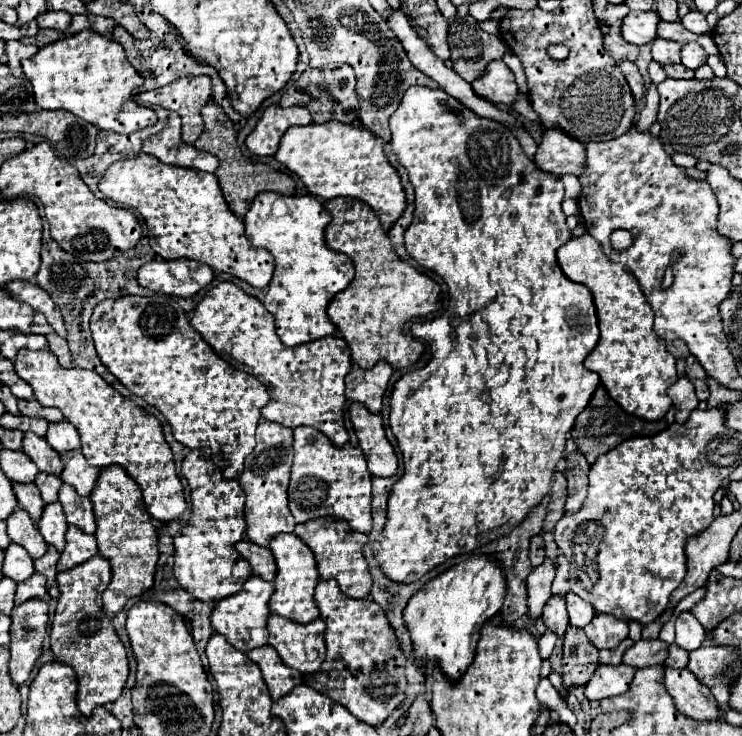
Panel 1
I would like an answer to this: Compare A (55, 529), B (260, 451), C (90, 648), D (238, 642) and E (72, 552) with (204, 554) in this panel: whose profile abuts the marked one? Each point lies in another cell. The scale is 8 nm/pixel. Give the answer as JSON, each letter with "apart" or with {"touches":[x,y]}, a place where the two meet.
{"A":"apart","B":{"touches":[244,506]},"C":"apart","D":{"touches":[233,593]},"E":"apart"}

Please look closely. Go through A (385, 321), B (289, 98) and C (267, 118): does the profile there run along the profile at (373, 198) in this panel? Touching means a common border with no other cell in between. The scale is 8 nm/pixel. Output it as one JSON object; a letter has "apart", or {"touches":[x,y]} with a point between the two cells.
{"A":{"touches":[375,214]},"B":{"touches":[334,120]},"C":{"touches":[286,130]}}

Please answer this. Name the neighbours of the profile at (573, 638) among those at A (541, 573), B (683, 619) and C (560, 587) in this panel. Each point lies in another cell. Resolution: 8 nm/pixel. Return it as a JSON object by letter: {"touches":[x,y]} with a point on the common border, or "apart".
{"A":"apart","B":"apart","C":"apart"}

